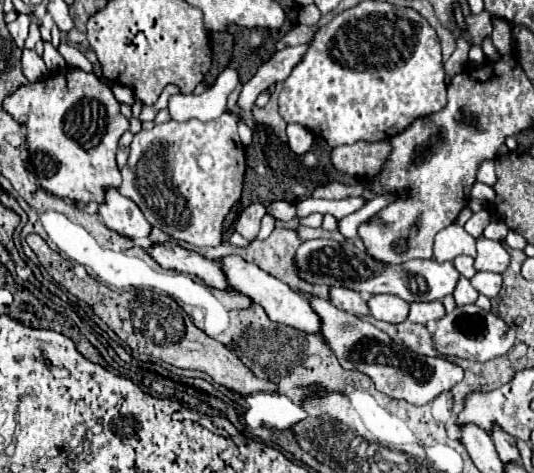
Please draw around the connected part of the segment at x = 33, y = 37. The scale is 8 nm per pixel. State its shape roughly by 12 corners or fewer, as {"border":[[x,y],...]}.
{"border":[[36,20],[30,24],[24,47],[34,49],[41,40]]}

